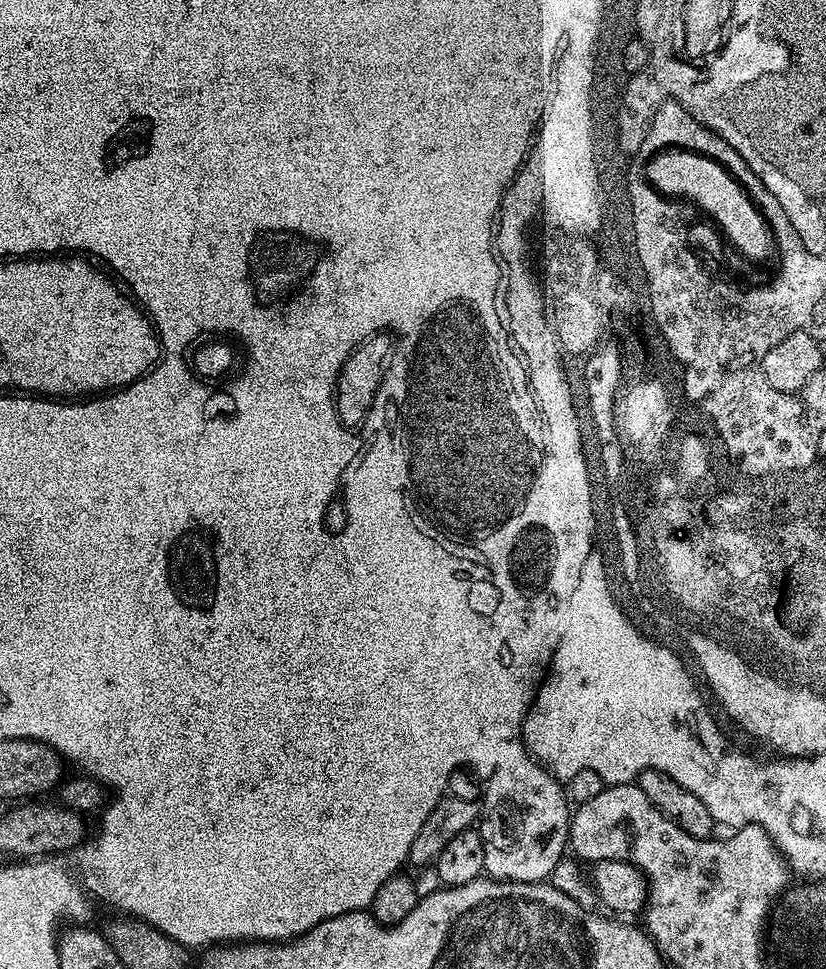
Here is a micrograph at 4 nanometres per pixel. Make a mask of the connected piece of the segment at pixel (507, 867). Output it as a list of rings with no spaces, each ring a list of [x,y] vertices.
[[[519,739],[502,742],[497,765],[487,780],[482,820],[478,822],[486,850],[485,873],[493,879],[514,882],[541,883],[549,879],[568,846],[572,808],[563,783]]]

